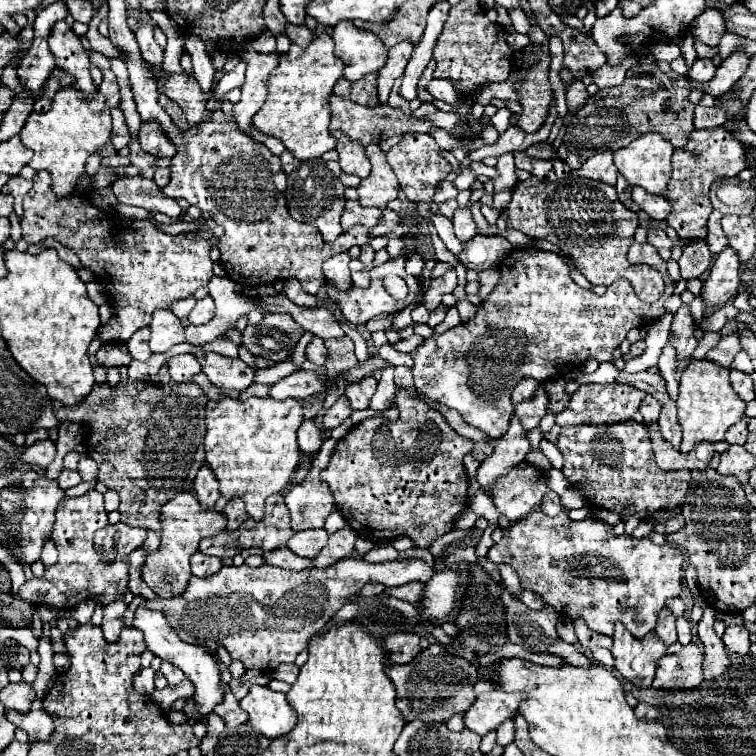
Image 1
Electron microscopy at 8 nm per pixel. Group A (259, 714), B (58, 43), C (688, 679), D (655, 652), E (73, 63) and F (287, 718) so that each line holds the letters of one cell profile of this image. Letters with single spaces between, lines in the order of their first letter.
A F
B E
C
D

